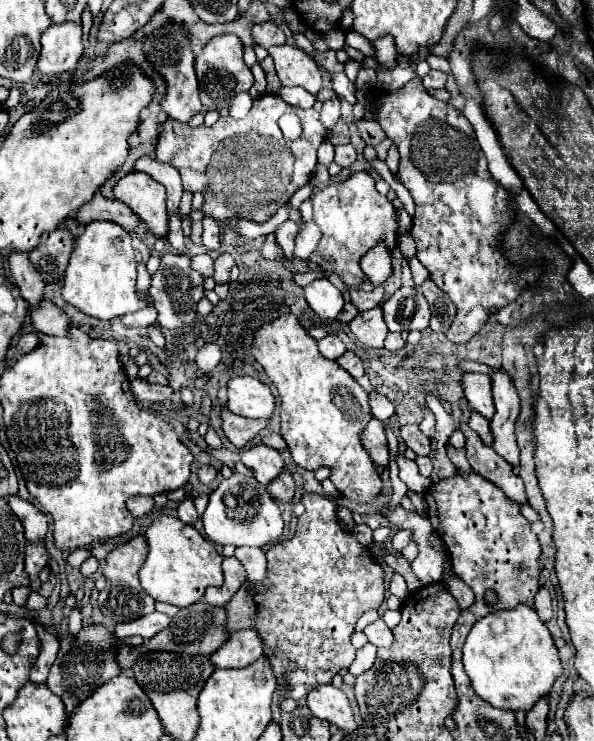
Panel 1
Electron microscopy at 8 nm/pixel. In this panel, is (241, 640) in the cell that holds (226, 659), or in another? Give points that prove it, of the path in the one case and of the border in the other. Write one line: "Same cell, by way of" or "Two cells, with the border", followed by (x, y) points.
Same cell, by way of (231, 649)

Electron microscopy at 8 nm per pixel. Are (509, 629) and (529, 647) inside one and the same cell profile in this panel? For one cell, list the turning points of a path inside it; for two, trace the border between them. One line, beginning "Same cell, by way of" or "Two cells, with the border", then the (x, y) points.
Same cell, by way of (529, 635)

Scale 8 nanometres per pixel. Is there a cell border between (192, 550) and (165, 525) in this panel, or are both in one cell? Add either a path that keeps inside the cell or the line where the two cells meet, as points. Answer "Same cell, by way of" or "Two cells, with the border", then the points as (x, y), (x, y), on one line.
Same cell, by way of (191, 554)

